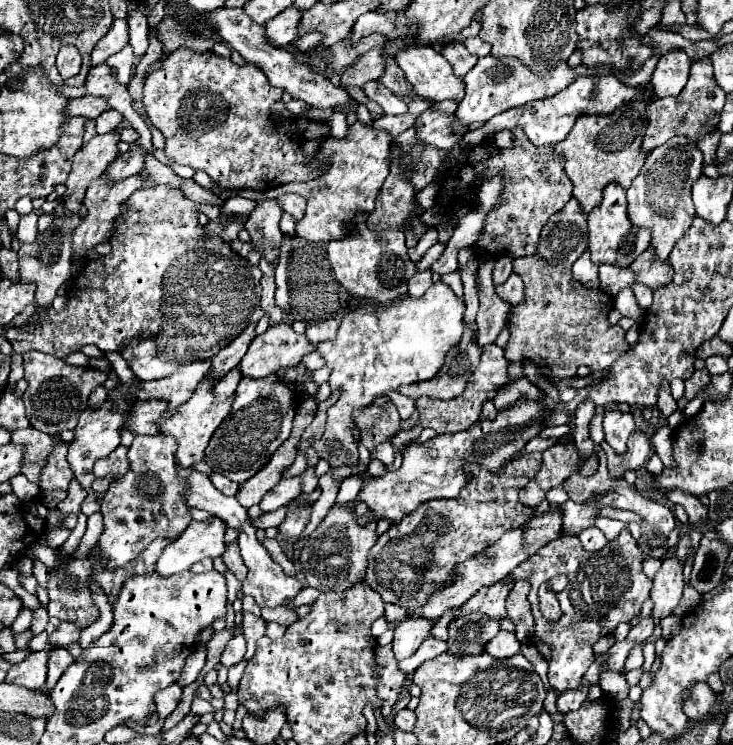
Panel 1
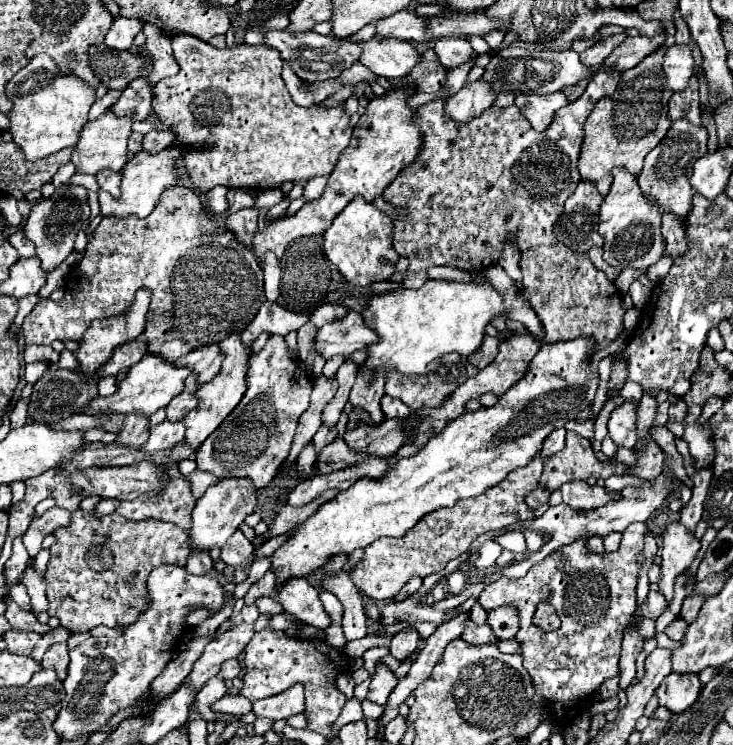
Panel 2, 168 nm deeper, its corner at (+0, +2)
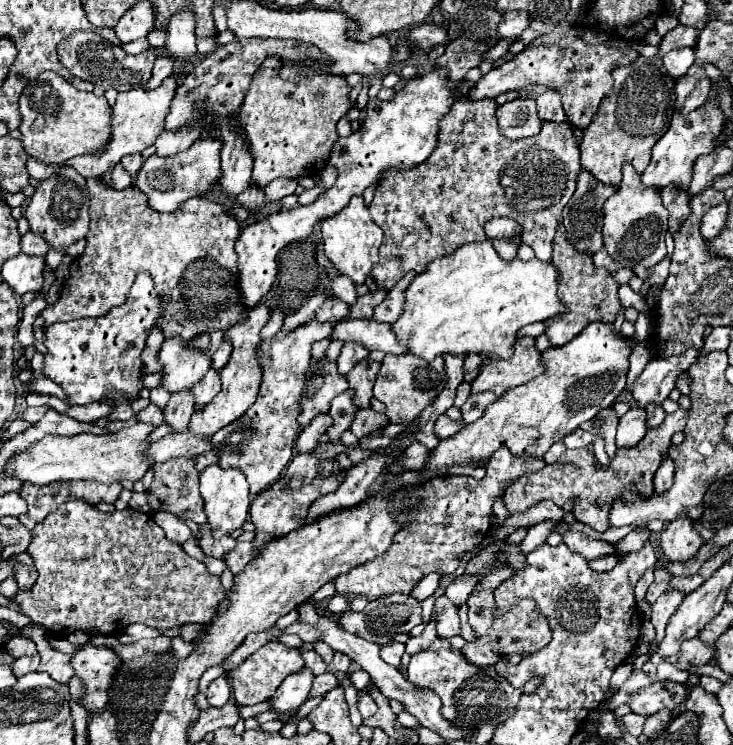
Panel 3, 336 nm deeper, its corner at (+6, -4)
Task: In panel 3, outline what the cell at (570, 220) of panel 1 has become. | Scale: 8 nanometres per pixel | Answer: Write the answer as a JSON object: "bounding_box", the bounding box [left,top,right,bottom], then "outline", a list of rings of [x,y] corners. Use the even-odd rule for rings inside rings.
{"bounding_box":[564,170,616,252],"outline":[[[580,170],[574,196],[564,208],[564,226],[568,240],[578,250],[596,252],[604,246],[602,240],[602,206],[616,192],[616,186],[596,182],[592,174]]]}

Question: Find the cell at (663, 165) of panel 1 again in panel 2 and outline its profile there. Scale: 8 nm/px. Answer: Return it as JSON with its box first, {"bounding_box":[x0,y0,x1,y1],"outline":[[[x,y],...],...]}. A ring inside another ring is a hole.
{"bounding_box":[638,120,708,220],"outline":[[[676,120],[662,142],[646,156],[644,168],[638,176],[640,190],[650,198],[650,202],[658,208],[660,216],[672,214],[678,220],[684,220],[692,208],[692,196],[696,194],[690,186],[690,168],[694,160],[706,154],[708,132],[704,126],[692,126],[686,120]]]}

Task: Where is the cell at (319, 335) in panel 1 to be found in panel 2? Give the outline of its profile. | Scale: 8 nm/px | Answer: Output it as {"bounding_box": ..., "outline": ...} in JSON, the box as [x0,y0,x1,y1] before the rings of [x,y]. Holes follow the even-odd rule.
{"bounding_box":[310,304,348,328],"outline":[[[322,304],[318,306],[312,314],[310,314],[310,322],[320,328],[328,322],[334,322],[334,320],[342,320],[342,316],[348,314],[348,308],[342,306],[342,304]]]}

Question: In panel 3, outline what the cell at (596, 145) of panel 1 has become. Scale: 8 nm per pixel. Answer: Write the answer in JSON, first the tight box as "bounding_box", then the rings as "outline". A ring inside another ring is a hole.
{"bounding_box":[580,56,676,184],"outline":[[[640,56],[630,66],[620,66],[612,70],[614,88],[602,98],[600,110],[594,120],[584,128],[584,138],[580,144],[582,168],[588,170],[604,184],[618,184],[622,180],[622,164],[630,162],[638,172],[650,162],[650,150],[656,138],[668,130],[668,122],[676,108],[674,80],[662,66],[662,58]]]}

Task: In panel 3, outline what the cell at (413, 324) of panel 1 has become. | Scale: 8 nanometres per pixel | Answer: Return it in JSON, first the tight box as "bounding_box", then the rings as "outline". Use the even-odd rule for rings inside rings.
{"bounding_box":[392,238,564,360],"outline":[[[486,238],[484,242],[472,242],[472,244],[460,246],[460,248],[458,248],[452,256],[448,256],[448,258],[436,258],[434,262],[430,262],[430,264],[426,266],[426,270],[424,270],[422,274],[418,274],[418,276],[414,278],[414,282],[410,284],[410,288],[406,290],[404,314],[400,316],[398,322],[392,324],[392,328],[394,328],[396,336],[398,336],[398,340],[404,342],[404,344],[410,348],[410,354],[420,356],[420,358],[424,358],[424,360],[432,360],[432,358],[436,358],[438,354],[442,356],[444,352],[452,352],[452,354],[470,354],[470,352],[476,352],[476,354],[486,354],[486,356],[488,356],[488,354],[494,354],[494,356],[498,356],[498,358],[510,358],[510,356],[512,356],[512,350],[514,350],[514,344],[516,344],[516,338],[518,338],[518,330],[520,330],[522,326],[528,326],[528,324],[534,324],[534,322],[546,322],[548,318],[560,316],[562,312],[564,312],[564,302],[562,302],[560,296],[558,296],[558,270],[556,270],[556,266],[554,266],[552,262],[540,262],[540,260],[528,260],[528,262],[524,262],[524,260],[520,260],[518,256],[514,256],[514,258],[510,260],[510,264],[508,264],[508,262],[504,262],[504,260],[498,256],[498,252],[496,252],[494,246],[492,246],[492,240]]]}

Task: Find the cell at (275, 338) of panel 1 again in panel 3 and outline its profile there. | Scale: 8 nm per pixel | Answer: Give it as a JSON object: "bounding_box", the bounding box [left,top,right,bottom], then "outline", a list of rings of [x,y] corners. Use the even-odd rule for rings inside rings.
{"bounding_box":[332,320,406,354],"outline":[[[348,320],[334,328],[332,338],[340,338],[344,342],[362,342],[368,350],[382,350],[386,354],[406,354],[404,346],[396,342],[396,334],[392,334],[390,324],[374,322],[374,320]]]}

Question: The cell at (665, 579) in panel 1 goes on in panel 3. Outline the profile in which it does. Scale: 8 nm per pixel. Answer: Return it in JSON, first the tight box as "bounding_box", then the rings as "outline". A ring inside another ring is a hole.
{"bounding_box":[662,516,704,562],"outline":[[[680,516],[672,520],[662,532],[662,550],[670,562],[690,560],[700,550],[702,544],[704,540],[700,538],[698,530],[694,528],[688,516]]]}

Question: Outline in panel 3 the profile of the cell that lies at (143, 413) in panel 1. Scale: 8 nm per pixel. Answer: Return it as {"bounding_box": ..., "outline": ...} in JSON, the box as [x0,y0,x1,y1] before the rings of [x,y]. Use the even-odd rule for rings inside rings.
{"bounding_box":[194,370,220,404],"outline":[[[208,370],[208,374],[196,382],[194,386],[194,396],[196,396],[196,404],[210,404],[212,398],[220,392],[220,372],[218,370]]]}

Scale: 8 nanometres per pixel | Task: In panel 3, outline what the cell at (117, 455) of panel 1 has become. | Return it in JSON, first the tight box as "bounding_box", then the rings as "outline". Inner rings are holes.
{"bounding_box":[138,404,164,424],"outline":[[[150,404],[148,408],[144,408],[140,414],[138,414],[138,420],[140,422],[146,422],[146,424],[164,424],[164,412],[162,408],[158,408],[156,404]]]}

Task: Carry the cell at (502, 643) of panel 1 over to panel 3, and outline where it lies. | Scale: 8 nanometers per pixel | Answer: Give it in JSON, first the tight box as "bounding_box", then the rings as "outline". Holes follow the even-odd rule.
{"bounding_box":[434,594,460,638],"outline":[[[442,594],[434,602],[434,622],[436,622],[436,632],[442,638],[458,636],[460,632],[460,622],[458,622],[458,608]]]}

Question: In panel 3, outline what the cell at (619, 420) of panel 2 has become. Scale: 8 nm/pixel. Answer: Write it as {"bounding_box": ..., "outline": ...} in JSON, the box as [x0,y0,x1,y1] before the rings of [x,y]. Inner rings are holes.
{"bounding_box":[616,408,648,448],"outline":[[[632,408],[628,410],[618,424],[618,434],[616,434],[616,446],[618,448],[630,448],[636,446],[644,434],[648,432],[648,422],[646,422],[646,410],[644,408]]]}

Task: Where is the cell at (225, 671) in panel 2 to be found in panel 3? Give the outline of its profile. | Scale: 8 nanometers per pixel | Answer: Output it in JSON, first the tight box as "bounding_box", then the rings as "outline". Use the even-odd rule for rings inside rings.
{"bounding_box":[206,676,230,708],"outline":[[[222,676],[222,678],[216,678],[210,686],[208,686],[208,692],[206,692],[206,700],[212,708],[220,708],[224,706],[228,700],[230,700],[230,684],[228,680]]]}

